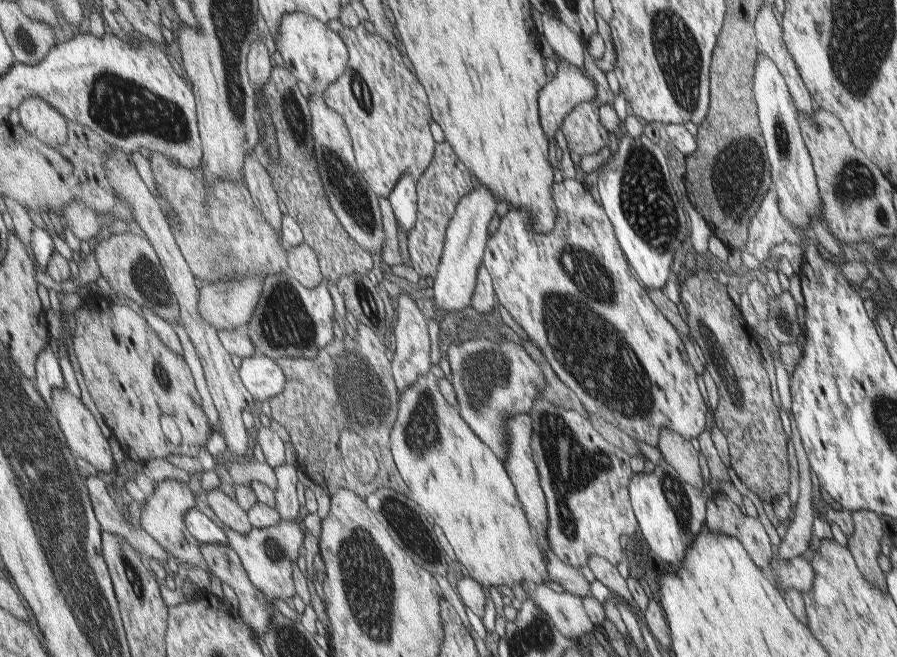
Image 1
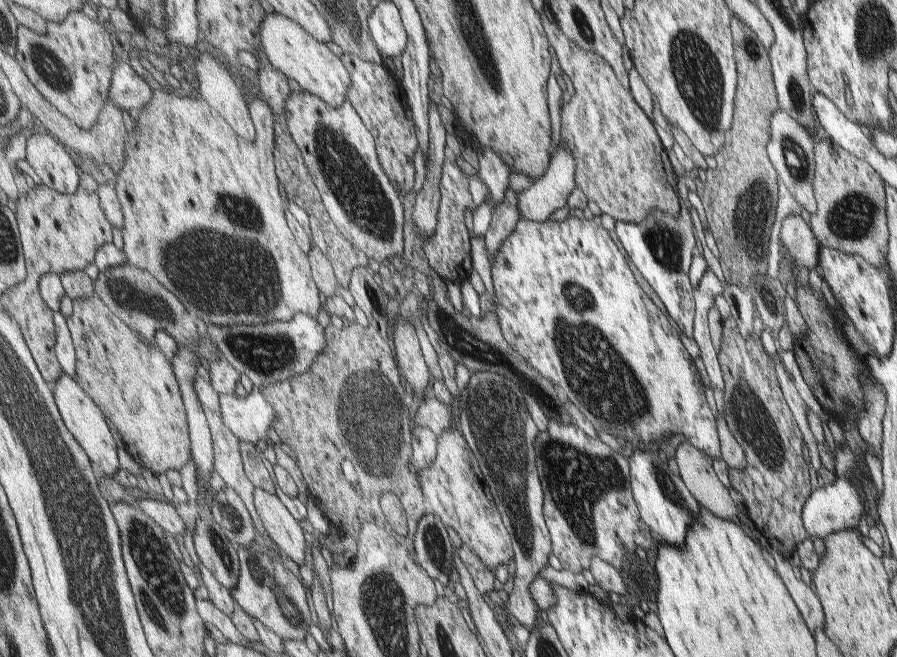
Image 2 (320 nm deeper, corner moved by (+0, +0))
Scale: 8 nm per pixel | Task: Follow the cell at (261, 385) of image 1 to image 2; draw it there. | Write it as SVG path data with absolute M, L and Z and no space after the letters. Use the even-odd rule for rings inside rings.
M253 387L245 396L227 396L220 394L222 414L225 424L241 438L243 442L257 444L266 441L273 422L277 420L275 408Z

